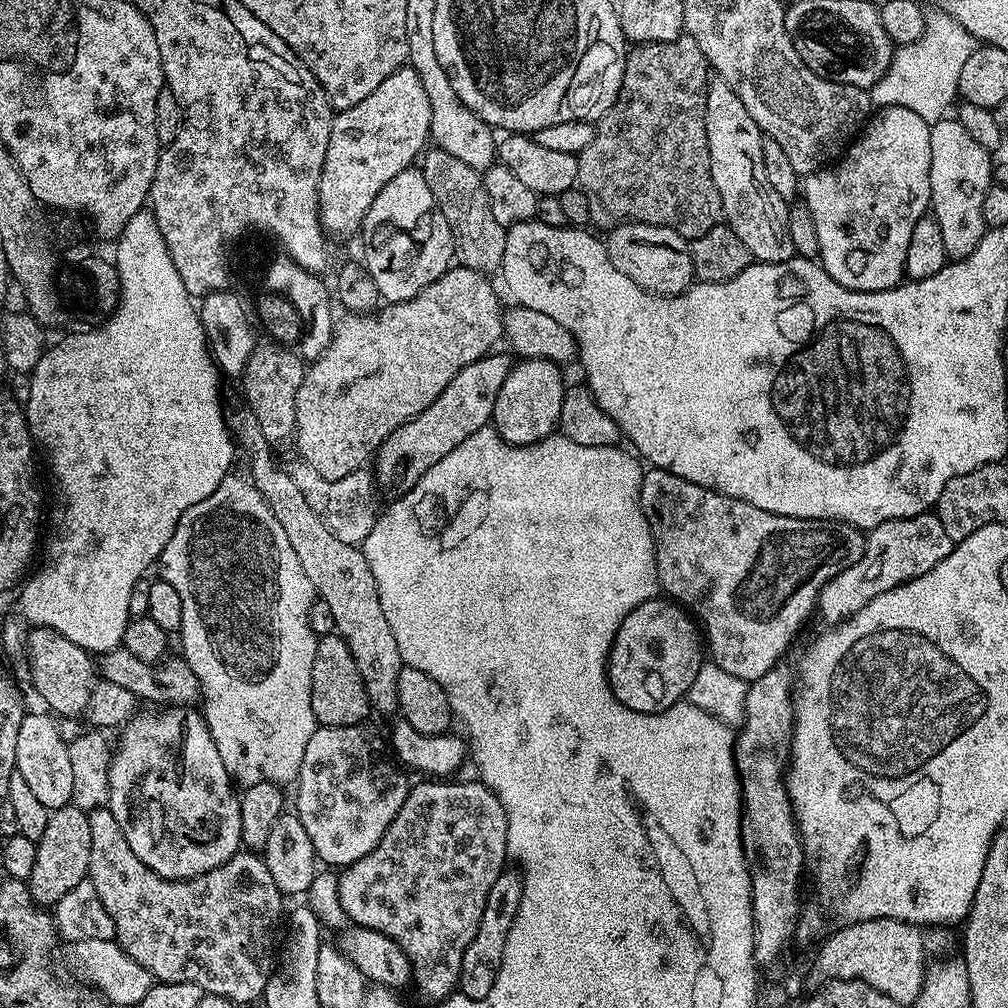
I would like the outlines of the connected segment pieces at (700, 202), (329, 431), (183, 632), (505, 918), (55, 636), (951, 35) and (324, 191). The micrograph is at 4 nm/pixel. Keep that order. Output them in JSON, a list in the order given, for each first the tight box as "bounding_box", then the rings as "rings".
[{"bounding_box":[576,34,724,240],"rings":[[[681,34],[670,42],[657,44],[641,44],[633,47],[626,58],[626,66],[622,74],[622,86],[616,95],[616,101],[606,110],[606,114],[595,121],[596,133],[590,146],[582,150],[576,157],[578,162],[578,186],[586,194],[586,202],[590,202],[590,221],[593,225],[611,230],[619,224],[649,224],[662,226],[674,230],[685,240],[696,240],[706,230],[714,230],[724,220],[722,198],[718,194],[718,186],[714,186],[714,178],[710,174],[710,150],[706,142],[706,98],[708,97],[708,81],[710,79],[710,65],[708,60],[698,50],[698,42],[687,34]]]},{"bounding_box":[294,265,504,480],"rings":[[[455,265],[449,267],[444,272],[442,278],[435,279],[434,282],[424,287],[418,295],[406,302],[388,304],[379,310],[373,311],[371,314],[345,315],[343,317],[345,320],[342,321],[341,319],[336,324],[328,349],[317,360],[311,361],[307,365],[304,381],[298,387],[294,447],[296,446],[297,450],[300,451],[299,459],[305,464],[314,466],[314,470],[318,470],[318,474],[322,474],[322,478],[330,478],[331,480],[346,478],[346,474],[350,474],[355,468],[365,467],[373,459],[376,449],[382,446],[382,442],[386,437],[394,434],[394,430],[398,430],[398,426],[410,422],[418,414],[422,414],[422,410],[426,409],[431,402],[434,402],[434,399],[438,398],[442,390],[449,385],[462,366],[468,366],[470,362],[487,355],[496,346],[494,344],[503,339],[504,313],[503,307],[500,308],[498,296],[489,280],[491,279],[483,273],[470,270],[468,267]]]},{"bounding_box":[158,474,318,786],"rings":[[[229,474],[210,494],[210,498],[202,498],[198,506],[190,506],[180,515],[178,526],[166,542],[158,561],[161,568],[162,578],[178,590],[178,598],[182,598],[182,626],[178,633],[178,639],[184,649],[182,655],[184,660],[194,670],[194,674],[200,683],[202,693],[202,715],[208,724],[208,733],[212,741],[218,746],[218,754],[222,754],[222,766],[226,766],[229,776],[237,785],[247,786],[254,782],[274,782],[281,786],[288,786],[300,775],[302,766],[302,754],[306,754],[306,742],[316,732],[318,727],[314,718],[314,706],[310,702],[310,678],[308,669],[310,667],[310,654],[316,651],[317,633],[314,631],[313,621],[308,621],[308,611],[312,608],[312,600],[317,599],[314,586],[310,586],[310,578],[306,578],[306,570],[302,570],[302,562],[298,562],[298,554],[294,554],[294,546],[286,539],[286,530],[282,530],[278,518],[270,511],[270,506],[262,498],[257,488],[252,487],[247,479],[244,480],[237,474]]]},{"bounding_box":[459,870,524,1000],"rings":[[[505,870],[501,872],[498,882],[490,886],[490,894],[486,897],[486,910],[482,910],[482,922],[478,922],[478,934],[474,934],[474,942],[466,946],[466,954],[462,954],[459,995],[481,1000],[486,998],[486,994],[490,994],[490,989],[498,978],[498,970],[502,966],[502,950],[506,950],[506,934],[518,914],[523,885],[524,880],[519,871]]]},{"bounding_box":[26,627,98,717],"rings":[[[35,627],[28,636],[26,636],[26,652],[28,648],[28,672],[32,675],[32,684],[36,687],[38,695],[44,699],[43,707],[49,713],[56,716],[74,716],[79,717],[85,713],[88,708],[88,702],[92,697],[92,687],[96,685],[98,679],[98,668],[94,663],[93,657],[82,646],[74,646],[64,636],[49,628]]]},{"bounding_box":[870,10,978,122],"rings":[[[943,10],[928,12],[924,33],[912,44],[901,44],[893,51],[892,61],[879,84],[873,84],[870,95],[880,108],[902,106],[914,110],[918,118],[935,122],[949,115],[948,107],[958,100],[958,77],[978,41]]]},{"bounding_box":[320,66,430,237],"rings":[[[410,66],[390,74],[374,94],[358,106],[337,111],[332,118],[330,146],[320,175],[320,221],[329,237],[361,231],[366,214],[382,186],[413,167],[430,140],[430,102],[422,78]]]}]

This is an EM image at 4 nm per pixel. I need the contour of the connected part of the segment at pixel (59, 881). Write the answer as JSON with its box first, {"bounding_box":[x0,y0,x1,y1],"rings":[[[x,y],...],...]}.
{"bounding_box":[26,802,90,906],"rings":[[[71,802],[64,804],[60,808],[51,809],[48,813],[46,831],[42,833],[42,838],[36,841],[36,857],[34,858],[34,870],[30,870],[30,878],[26,882],[34,902],[41,906],[55,906],[78,882],[86,879],[88,867],[90,866],[90,822],[88,812],[81,808],[76,808]]]}

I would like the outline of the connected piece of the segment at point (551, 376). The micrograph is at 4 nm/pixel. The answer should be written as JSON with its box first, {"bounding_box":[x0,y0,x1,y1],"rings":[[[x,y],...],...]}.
{"bounding_box":[491,359,566,446],"rings":[[[521,359],[513,363],[506,382],[502,382],[502,390],[494,398],[491,427],[496,429],[508,444],[526,446],[536,444],[557,431],[566,381],[561,365],[549,360]]]}

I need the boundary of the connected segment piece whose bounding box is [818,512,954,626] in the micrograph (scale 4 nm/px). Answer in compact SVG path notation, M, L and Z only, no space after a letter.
M924 512L914 518L898 518L882 522L877 528L867 533L862 558L854 566L842 570L820 591L818 616L825 620L825 625L835 626L848 620L858 610L862 610L878 594L892 592L899 584L910 582L926 570L934 570L942 558L952 552L954 542L942 522L932 512Z

